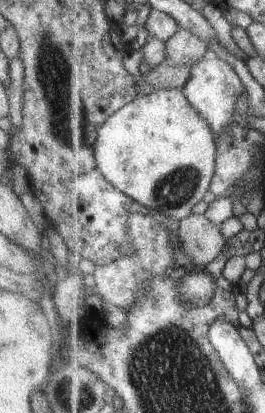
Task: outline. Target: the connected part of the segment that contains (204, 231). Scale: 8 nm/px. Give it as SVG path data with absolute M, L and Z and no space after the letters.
M193 214L180 222L179 248L196 266L210 266L227 251L228 239L219 224L213 224L206 215Z

